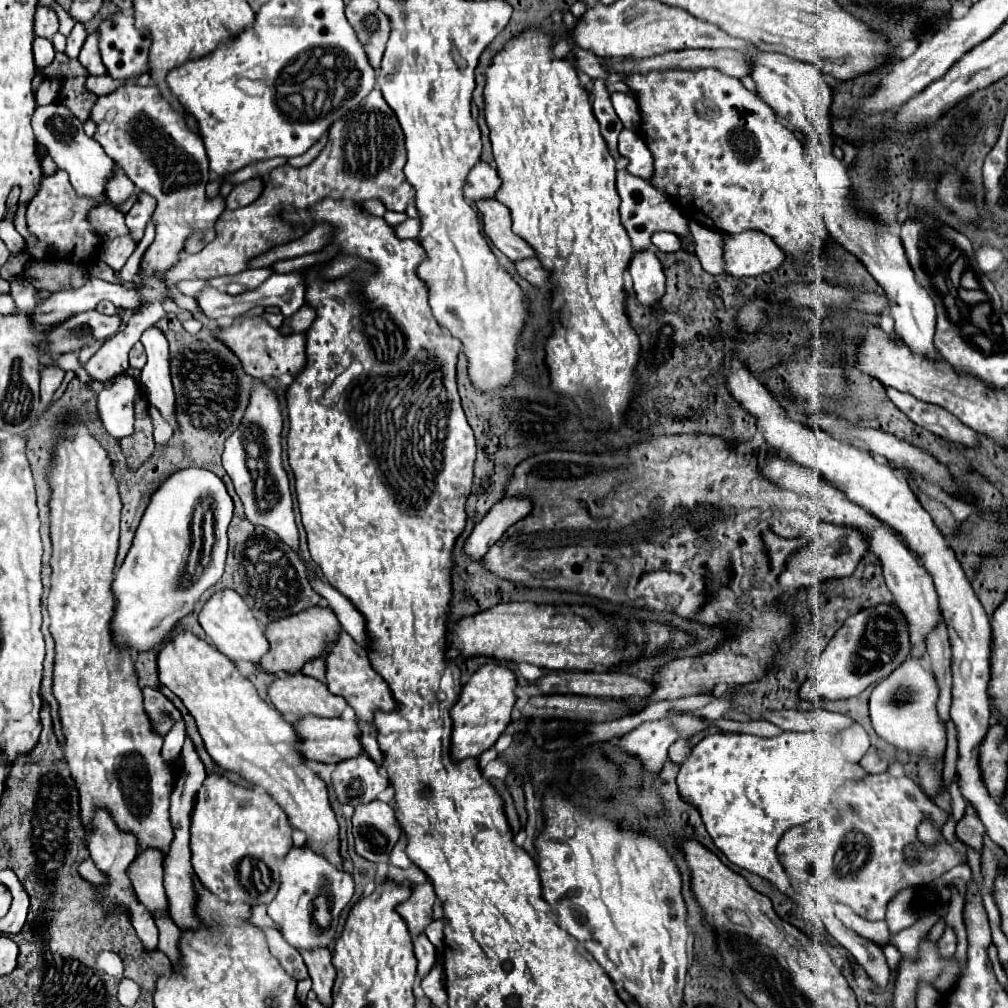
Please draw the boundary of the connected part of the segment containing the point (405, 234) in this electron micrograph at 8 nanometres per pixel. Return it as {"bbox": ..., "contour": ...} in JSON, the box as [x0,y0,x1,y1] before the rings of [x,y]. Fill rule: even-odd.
{"bbox":[395,218,421,238],"contour":[[[409,218],[403,224],[395,226],[395,234],[399,238],[417,238],[419,236],[419,226],[421,226],[419,218]]]}

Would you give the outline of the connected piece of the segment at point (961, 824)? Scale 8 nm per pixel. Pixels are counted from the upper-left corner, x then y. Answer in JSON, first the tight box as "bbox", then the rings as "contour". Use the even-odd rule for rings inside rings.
{"bbox":[957,802,983,854],"contour":[[[967,802],[963,818],[957,822],[957,836],[969,846],[973,848],[977,854],[983,852],[983,822],[979,822],[979,816],[975,814],[975,808]]]}

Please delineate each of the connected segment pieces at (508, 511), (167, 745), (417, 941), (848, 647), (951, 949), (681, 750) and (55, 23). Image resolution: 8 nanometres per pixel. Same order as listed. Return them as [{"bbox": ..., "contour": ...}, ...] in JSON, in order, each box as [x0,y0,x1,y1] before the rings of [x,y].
[{"bbox":[463,498,531,558],"contour":[[[503,498],[497,502],[481,522],[475,524],[473,532],[465,540],[463,552],[467,558],[483,558],[489,546],[493,546],[501,534],[517,520],[531,512],[531,500],[527,498]]]},{"bbox":[161,722,185,762],"contour":[[[179,722],[177,726],[171,728],[171,732],[165,736],[165,742],[163,742],[163,748],[161,748],[161,756],[167,760],[167,762],[173,762],[179,758],[179,752],[181,752],[181,746],[183,746],[183,740],[185,740],[185,724]]]},{"bbox":[413,934,435,978],"contour":[[[425,934],[415,936],[413,938],[413,946],[415,946],[415,956],[419,960],[419,978],[425,978],[425,974],[429,974],[429,970],[435,964],[435,946],[429,942],[429,938]]]},{"bbox":[807,604,911,700],"contour":[[[895,604],[869,606],[845,620],[845,624],[835,632],[825,652],[817,660],[815,676],[811,680],[807,700],[839,700],[861,694],[867,686],[877,684],[889,676],[899,664],[911,654],[909,642],[909,622]]]},{"bbox":[939,926,957,956],"contour":[[[951,926],[945,928],[943,936],[939,938],[939,952],[943,956],[953,956],[955,954],[955,946],[957,946],[957,936],[955,936],[955,930]]]},{"bbox":[669,740,691,764],"contour":[[[677,740],[677,742],[669,748],[669,760],[671,760],[671,762],[681,764],[689,752],[691,752],[691,748],[689,748],[687,740],[683,740],[683,742],[681,742],[681,740]]]},{"bbox":[35,6,59,38],"contour":[[[39,6],[35,12],[35,34],[43,38],[53,38],[57,30],[59,30],[59,18],[55,10]]]}]

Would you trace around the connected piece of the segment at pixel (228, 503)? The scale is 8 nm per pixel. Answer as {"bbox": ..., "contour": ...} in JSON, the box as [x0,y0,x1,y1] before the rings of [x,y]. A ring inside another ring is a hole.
{"bbox":[111,468,233,654],"contour":[[[187,468],[171,474],[151,496],[151,502],[141,518],[141,524],[135,532],[133,546],[127,552],[123,566],[117,570],[113,580],[115,612],[111,620],[113,642],[119,648],[131,650],[131,654],[149,652],[155,646],[161,646],[173,632],[175,624],[193,612],[195,604],[205,590],[215,586],[223,574],[225,554],[227,554],[227,526],[233,516],[233,500],[227,494],[223,480],[219,480],[211,470]],[[203,500],[211,500],[213,522],[215,524],[215,542],[211,550],[211,560],[203,568],[201,576],[191,584],[191,596],[181,588],[185,576],[185,566],[191,550],[191,518],[197,506]]]}

